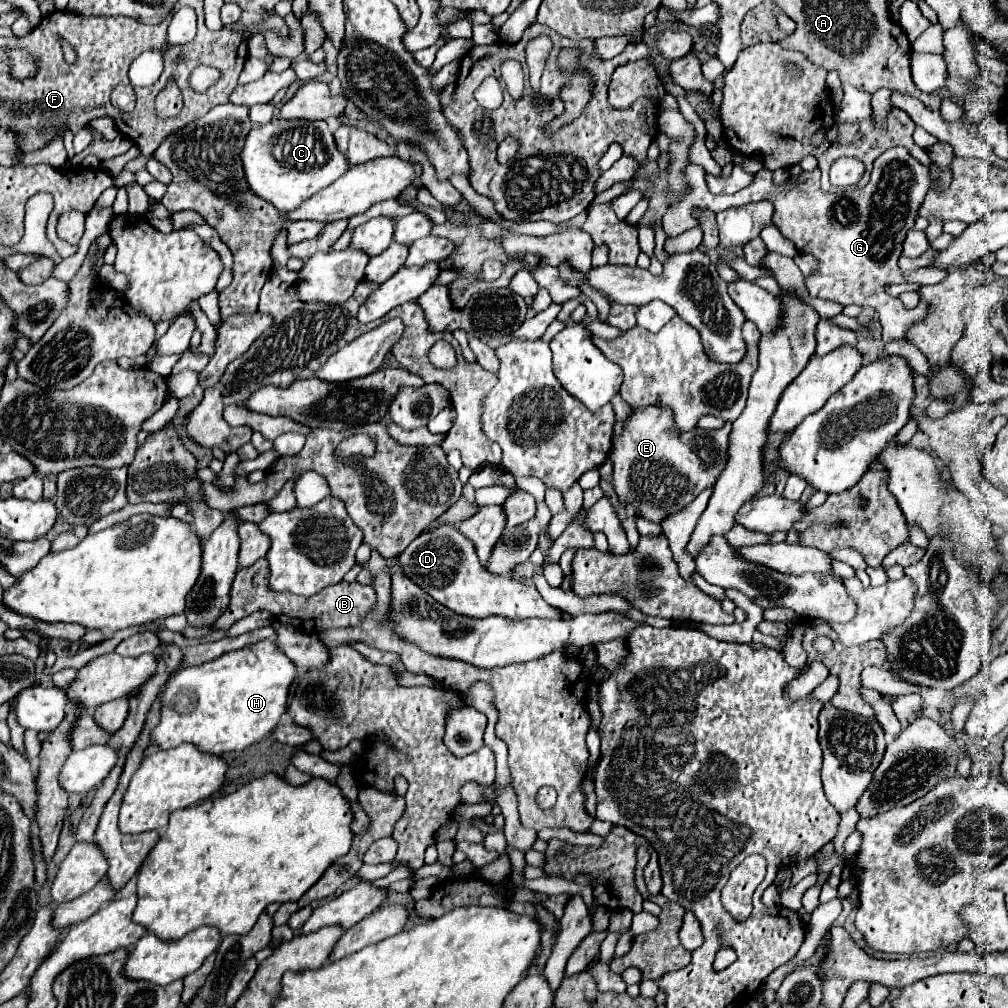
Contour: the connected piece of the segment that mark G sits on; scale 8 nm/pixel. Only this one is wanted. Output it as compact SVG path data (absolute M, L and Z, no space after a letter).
M889 148L875 160L871 182L861 190L825 193L821 190L820 179L821 171L817 167L813 172L803 172L791 188L787 188L787 184L775 186L773 172L763 168L755 174L747 188L731 195L715 195L707 188L704 168L691 164L687 168L691 188L677 204L667 207L662 227L669 239L698 226L699 218L693 210L723 212L725 208L743 206L747 202L773 200L775 226L779 232L791 240L801 254L811 254L819 262L817 272L805 278L809 294L845 306L871 306L879 312L883 342L905 340L909 328L927 316L927 305L920 302L913 310L905 308L899 298L885 294L885 286L899 283L937 284L948 274L946 270L937 270L932 266L910 272L901 272L897 266L901 244L915 224L921 200L929 190L929 168L919 164L905 148Z

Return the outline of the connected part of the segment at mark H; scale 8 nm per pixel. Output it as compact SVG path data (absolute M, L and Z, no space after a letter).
M261 640L247 648L227 652L199 666L185 666L177 670L175 676L169 678L165 684L161 696L159 724L149 732L151 742L155 742L161 750L169 750L179 746L181 742L187 742L195 744L199 752L217 756L225 752L243 750L267 738L279 724L279 718L287 708L287 692L293 678L295 678L295 664L271 640Z

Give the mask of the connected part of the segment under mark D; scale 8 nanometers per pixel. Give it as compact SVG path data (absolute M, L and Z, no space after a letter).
M453 526L451 528L435 528L433 532L425 532L417 536L405 552L397 560L403 572L421 586L429 596L433 596L439 604L447 606L451 612L467 616L467 618L489 618L501 616L509 620L525 620L525 618L561 618L561 612L549 606L533 582L519 582L513 578L501 578L487 572L473 548L473 544Z

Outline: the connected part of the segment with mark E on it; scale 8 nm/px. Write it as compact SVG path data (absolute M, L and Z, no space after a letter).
M645 406L633 408L627 422L623 424L623 432L613 440L613 452L609 456L613 464L613 490L619 498L621 506L631 506L633 512L645 520L661 524L665 518L683 510L691 504L707 486L717 482L717 476L725 468L727 460L727 444L729 444L731 424L727 422L721 430L703 430L693 428L689 432L679 432L673 422L667 422L665 406Z

